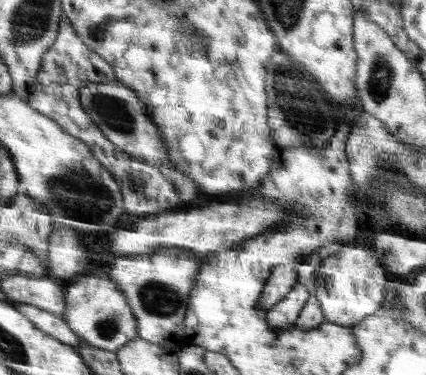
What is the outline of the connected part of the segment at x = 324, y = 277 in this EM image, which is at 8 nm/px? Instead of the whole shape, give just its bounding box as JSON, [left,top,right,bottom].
[313,242,389,326]

